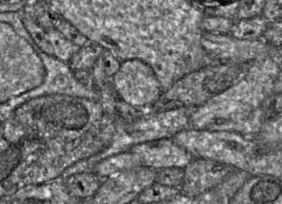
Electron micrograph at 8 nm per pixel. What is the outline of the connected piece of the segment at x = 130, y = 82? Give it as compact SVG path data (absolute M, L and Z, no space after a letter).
M138 59L122 61L111 85L119 99L140 109L150 109L163 92L152 68Z

